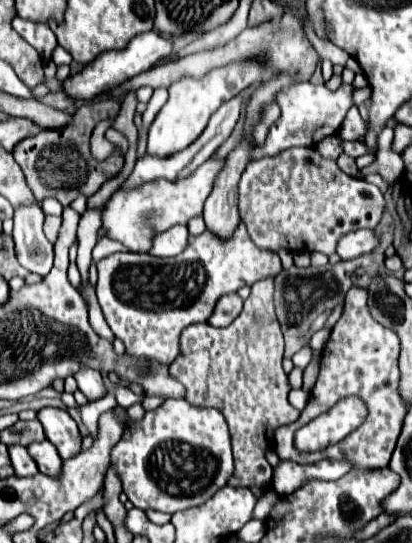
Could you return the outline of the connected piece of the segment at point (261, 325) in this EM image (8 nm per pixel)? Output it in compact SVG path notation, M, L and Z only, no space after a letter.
M268 276L256 284L252 284L252 294L244 302L244 310L240 316L226 328L214 328L208 322L190 324L182 330L180 336L180 354L170 364L170 376L184 384L186 402L200 408L216 408L224 414L230 436L232 436L232 452L234 452L234 474L228 480L228 486L244 486L244 488L268 488L272 482L272 466L266 460L266 452L274 446L276 428L294 422L300 412L288 402L288 376L284 374L282 360L284 355L284 338L276 310L274 310L274 276Z

